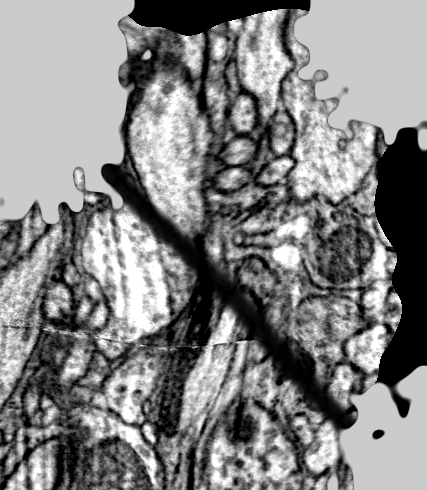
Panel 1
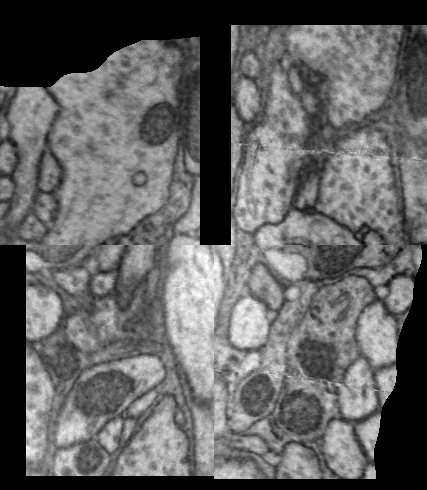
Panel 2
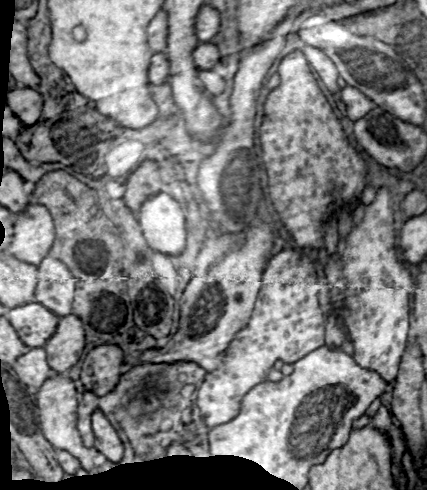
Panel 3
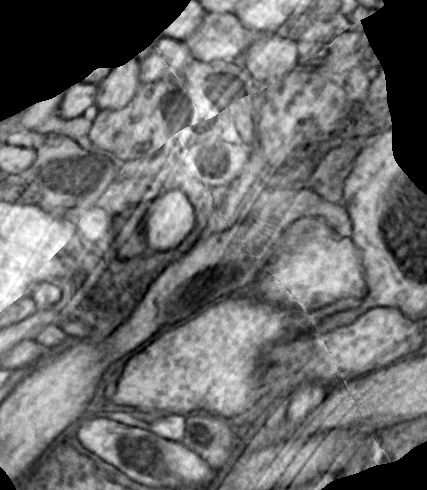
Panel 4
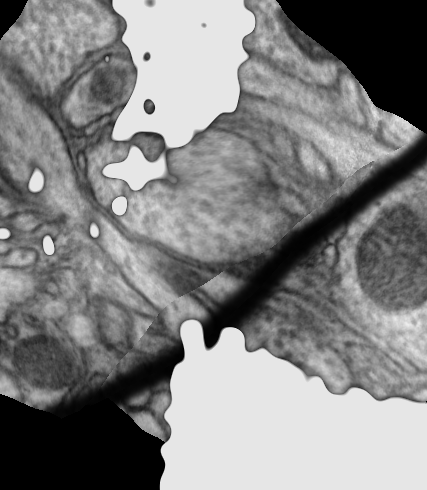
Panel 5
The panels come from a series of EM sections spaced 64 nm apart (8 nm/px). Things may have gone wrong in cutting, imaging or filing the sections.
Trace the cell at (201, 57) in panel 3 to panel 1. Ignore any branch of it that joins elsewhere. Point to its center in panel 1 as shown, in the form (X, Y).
(240, 150)

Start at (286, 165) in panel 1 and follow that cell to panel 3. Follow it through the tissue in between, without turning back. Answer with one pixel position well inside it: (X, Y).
(158, 70)

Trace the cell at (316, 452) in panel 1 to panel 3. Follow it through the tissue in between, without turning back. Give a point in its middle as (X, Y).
(101, 371)

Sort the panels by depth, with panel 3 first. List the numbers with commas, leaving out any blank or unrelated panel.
3, 2, 4, 5, 1

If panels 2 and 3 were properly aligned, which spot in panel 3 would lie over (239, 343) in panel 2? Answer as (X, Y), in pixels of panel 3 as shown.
(172, 243)

